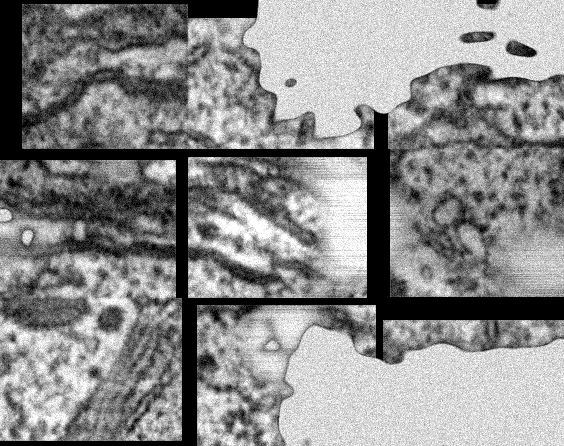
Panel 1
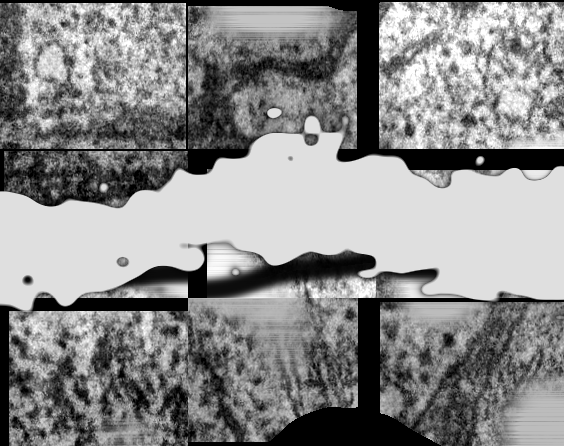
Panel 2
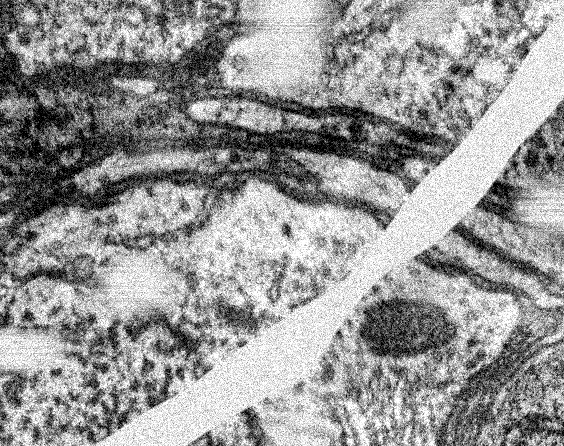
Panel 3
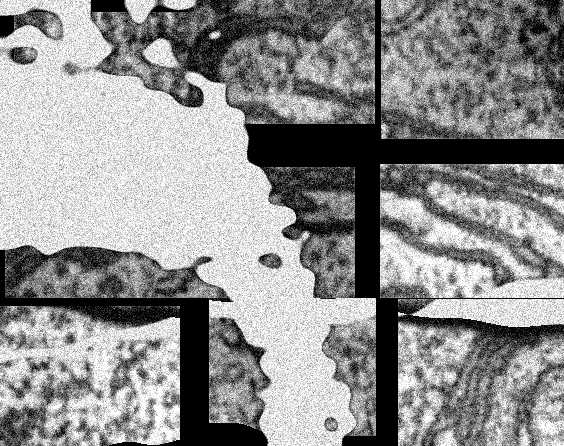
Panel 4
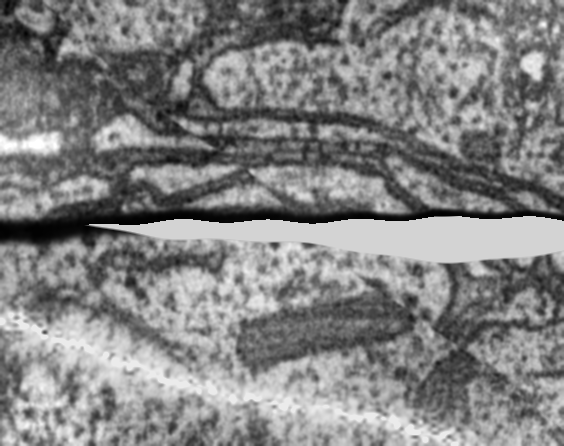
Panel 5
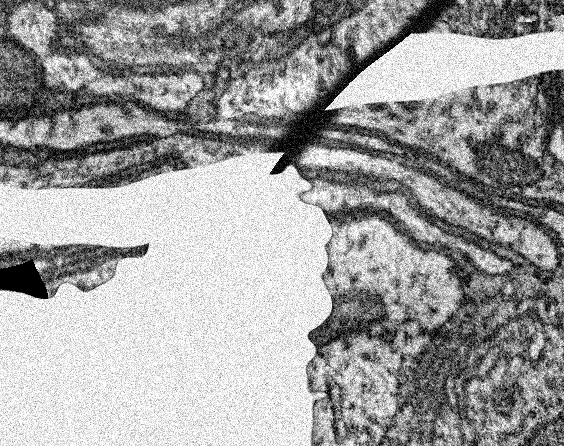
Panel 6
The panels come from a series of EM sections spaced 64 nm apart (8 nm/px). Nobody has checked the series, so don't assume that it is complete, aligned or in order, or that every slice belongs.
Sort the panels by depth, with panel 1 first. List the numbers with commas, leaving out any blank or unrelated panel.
1, 2, 3, 4, 5, 6

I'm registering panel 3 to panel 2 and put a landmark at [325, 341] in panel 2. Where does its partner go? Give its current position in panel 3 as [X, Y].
[376, 399]

